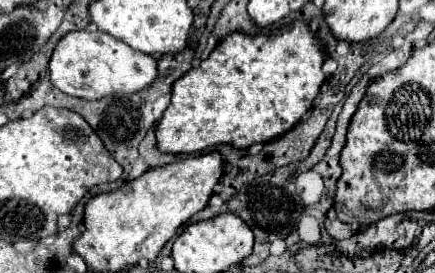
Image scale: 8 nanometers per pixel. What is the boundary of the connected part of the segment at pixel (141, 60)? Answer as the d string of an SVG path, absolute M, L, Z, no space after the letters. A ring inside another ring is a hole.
M86 29L66 33L66 37L62 37L54 47L48 67L54 87L66 95L82 99L100 99L114 93L136 93L148 87L158 75L156 59L152 55L142 53L108 33Z

